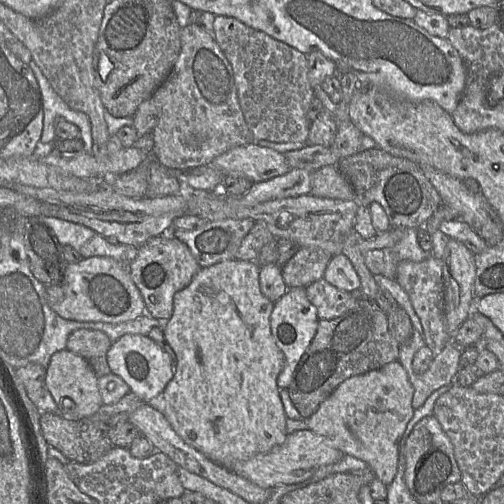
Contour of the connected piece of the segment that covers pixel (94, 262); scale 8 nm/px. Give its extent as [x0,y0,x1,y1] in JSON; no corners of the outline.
[45,256,146,324]

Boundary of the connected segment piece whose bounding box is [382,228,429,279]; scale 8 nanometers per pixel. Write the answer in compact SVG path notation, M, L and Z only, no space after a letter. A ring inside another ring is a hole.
M417 228L405 229L402 238L396 244L382 249L384 253L383 276L395 279L398 262L402 260L420 262L429 256L428 252L419 245L417 232Z

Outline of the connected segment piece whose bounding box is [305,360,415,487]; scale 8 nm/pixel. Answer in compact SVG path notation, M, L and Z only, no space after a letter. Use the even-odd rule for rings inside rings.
M398 360L392 361L379 369L351 376L340 383L320 404L317 411L305 419L307 429L327 439L344 455L351 455L366 462L376 478L388 487L397 473L400 440L414 414L413 393L414 388L405 368Z

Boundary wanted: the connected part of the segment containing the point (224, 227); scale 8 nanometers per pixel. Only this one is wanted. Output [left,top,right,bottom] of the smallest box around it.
[173,219,254,268]

